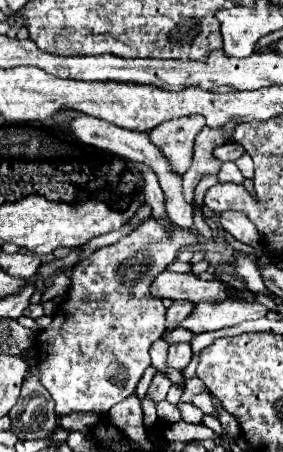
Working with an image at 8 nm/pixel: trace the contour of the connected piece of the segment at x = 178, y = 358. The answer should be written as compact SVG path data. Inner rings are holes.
M170 344L170 350L168 350L168 358L166 358L166 364L174 370L184 370L188 364L190 364L190 344Z

